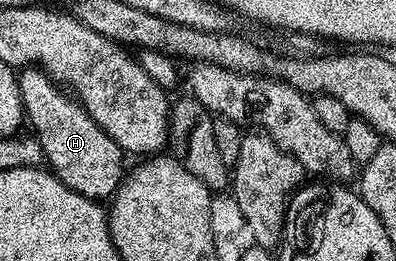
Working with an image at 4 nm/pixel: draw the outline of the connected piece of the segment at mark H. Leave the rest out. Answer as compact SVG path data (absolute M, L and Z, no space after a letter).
M35 66L25 67L19 73L18 79L24 115L30 128L32 124L31 131L42 146L44 160L52 175L57 176L70 190L94 201L104 202L115 196L121 180L126 175L126 167L124 168L126 153L120 149L118 142L114 142L114 138L110 138L110 134L106 134L102 130L102 126L98 126L98 122L94 122L94 118L90 118L90 114L81 106L79 100L69 95L44 69Z

